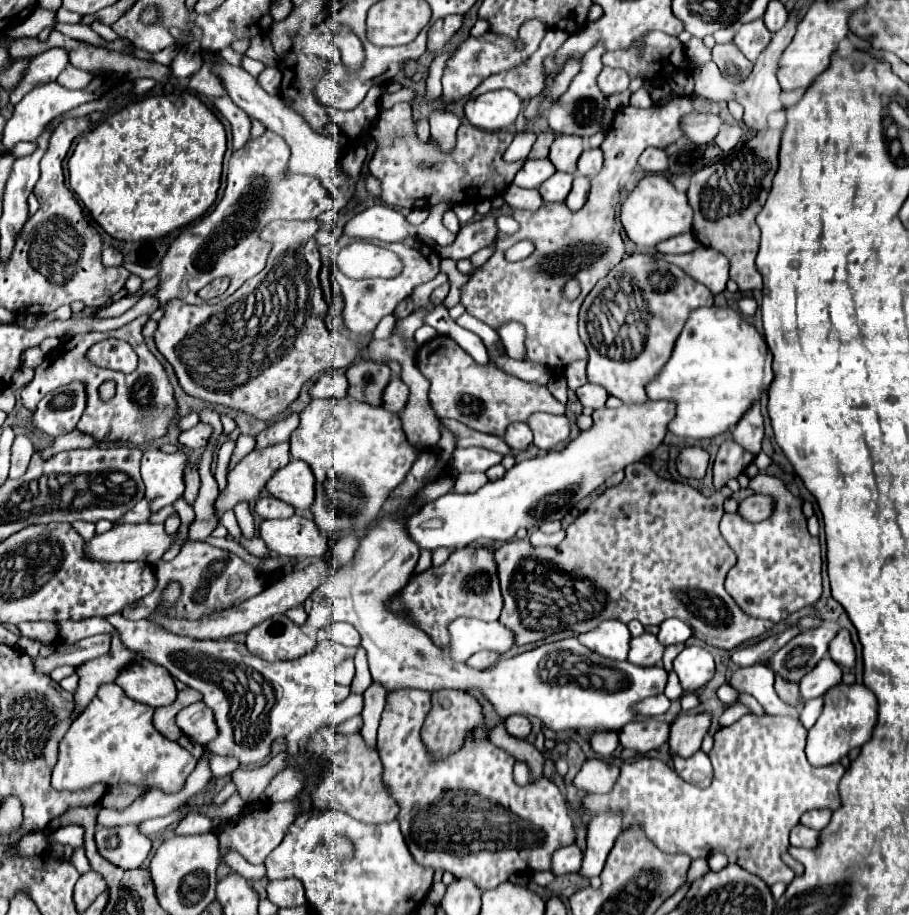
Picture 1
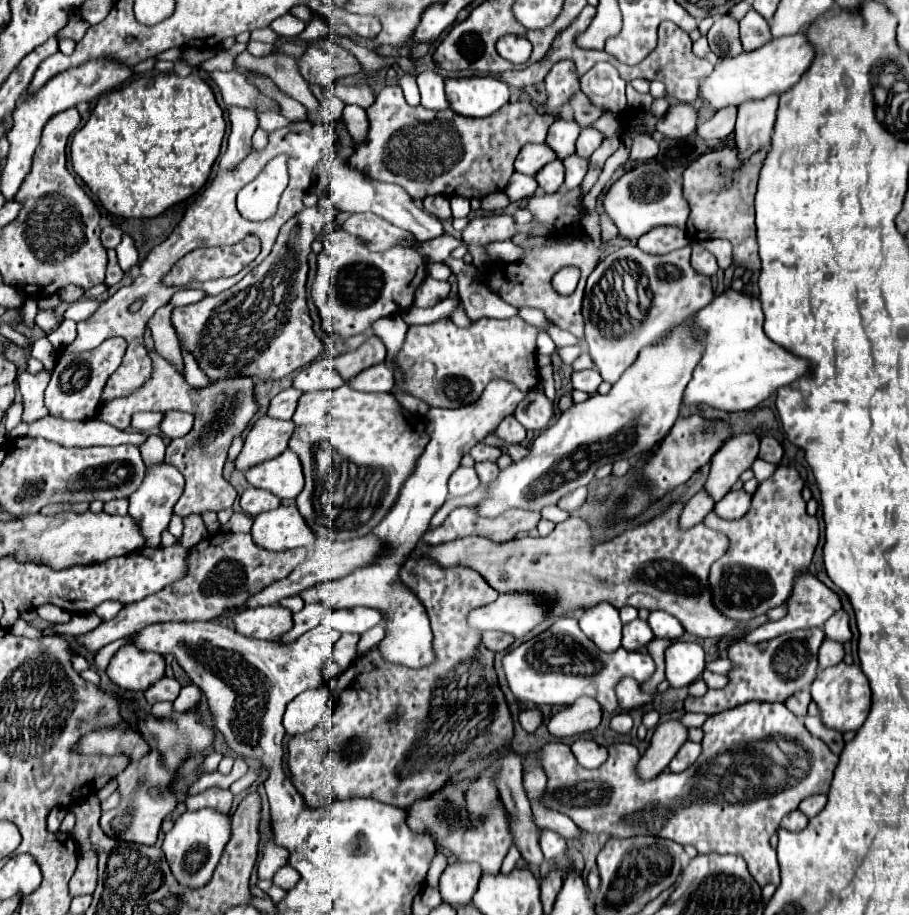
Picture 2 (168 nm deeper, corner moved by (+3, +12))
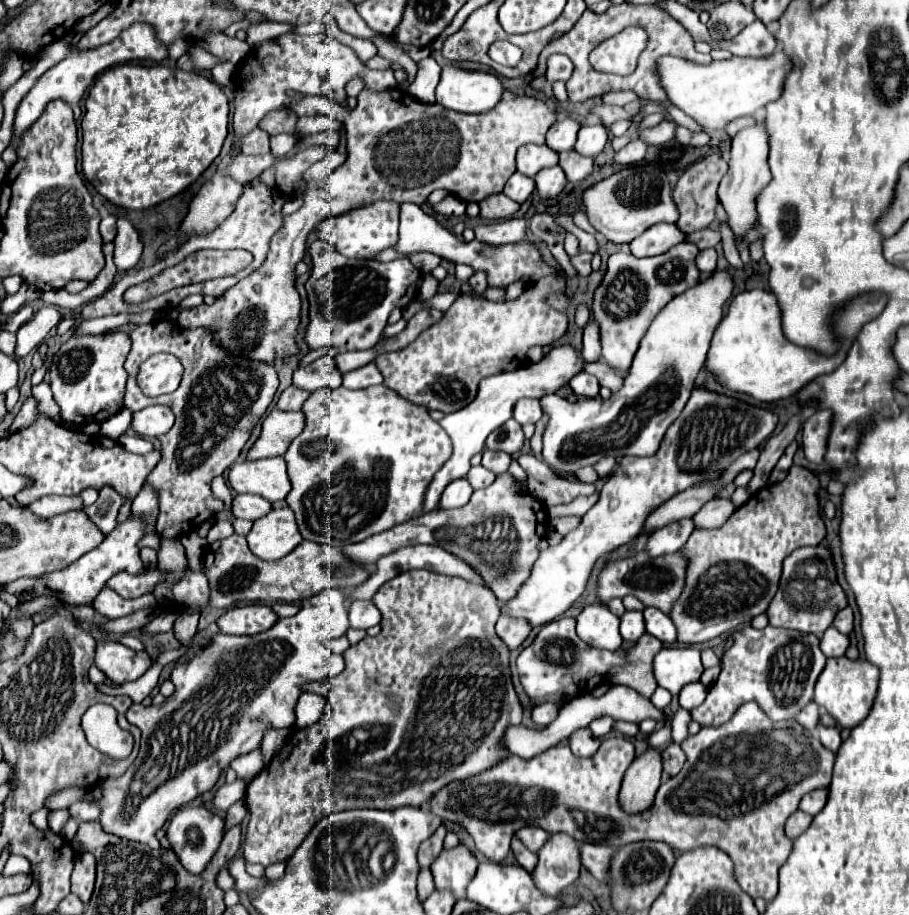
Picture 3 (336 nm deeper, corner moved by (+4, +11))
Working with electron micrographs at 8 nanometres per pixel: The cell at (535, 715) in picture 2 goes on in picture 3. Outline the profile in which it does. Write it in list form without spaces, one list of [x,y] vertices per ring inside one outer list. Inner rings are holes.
[[[559,700],[557,704],[553,704],[553,702],[537,704],[537,706],[533,708],[533,712],[531,712],[533,724],[537,724],[537,726],[547,726],[549,722],[555,720],[555,716],[557,716],[557,712],[559,712],[559,708],[561,708],[563,704],[565,704],[565,700]]]

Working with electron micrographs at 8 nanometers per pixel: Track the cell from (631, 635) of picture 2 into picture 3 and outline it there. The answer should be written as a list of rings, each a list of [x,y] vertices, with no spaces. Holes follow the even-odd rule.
[[[625,612],[621,616],[621,636],[625,642],[637,642],[645,634],[643,612]]]

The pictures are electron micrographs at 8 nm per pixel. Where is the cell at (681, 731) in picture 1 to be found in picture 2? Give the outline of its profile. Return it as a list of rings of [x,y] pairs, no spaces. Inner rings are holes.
[[[680,721],[660,723],[652,735],[652,741],[638,761],[638,775],[644,781],[656,779],[678,753],[680,745],[688,741],[688,729]]]

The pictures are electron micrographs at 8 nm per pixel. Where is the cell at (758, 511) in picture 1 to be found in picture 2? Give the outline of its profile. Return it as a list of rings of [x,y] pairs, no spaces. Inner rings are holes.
[[[740,489],[740,491],[730,491],[726,497],[722,497],[718,503],[714,503],[714,513],[722,519],[738,519],[742,515],[746,515],[746,511],[750,509],[750,495]]]

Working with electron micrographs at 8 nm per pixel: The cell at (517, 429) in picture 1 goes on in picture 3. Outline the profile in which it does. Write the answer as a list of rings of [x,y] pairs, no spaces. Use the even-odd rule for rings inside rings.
[[[507,420],[501,428],[487,436],[485,446],[491,450],[503,450],[507,454],[517,454],[523,448],[523,430],[515,420]]]

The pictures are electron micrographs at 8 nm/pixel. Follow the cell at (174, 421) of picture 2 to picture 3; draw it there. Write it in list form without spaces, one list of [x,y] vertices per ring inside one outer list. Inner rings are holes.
[[[147,406],[133,414],[131,428],[141,436],[161,436],[173,428],[173,412],[167,406]]]

